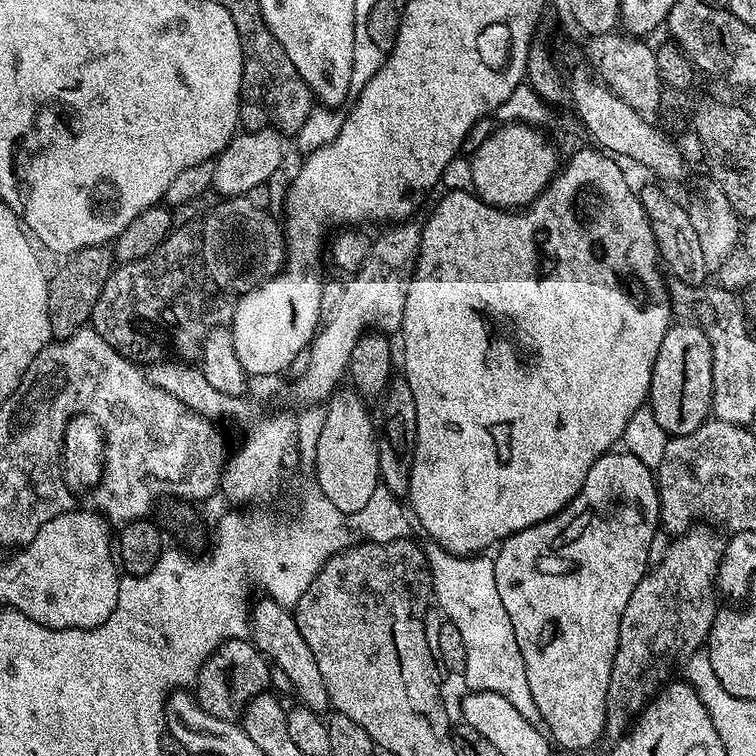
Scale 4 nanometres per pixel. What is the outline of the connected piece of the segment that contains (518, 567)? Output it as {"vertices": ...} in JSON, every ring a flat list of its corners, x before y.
{"vertices":[[613,450,590,466,590,474,586,474,586,482,578,490,578,494,558,514,549,520,538,522,521,532,515,532,499,545,500,553,494,556,494,582,498,582,498,598,502,598,502,606,506,606,506,614,510,614,510,622,514,626,514,638,518,642,518,650,522,654,522,662,526,666,526,682,530,682,530,698,534,698,534,706,538,706,538,714,546,729,547,735,556,740,564,748,572,752,580,752,583,748,592,748,605,735,608,726,608,707,606,706,606,690,610,686,610,670,614,662,614,654,618,650,618,626,622,626,622,610,626,610,626,602,630,602,630,594,634,594,634,586,642,582,648,571,647,547,660,528,660,492,656,489,656,478,653,469,648,468,629,452]]}

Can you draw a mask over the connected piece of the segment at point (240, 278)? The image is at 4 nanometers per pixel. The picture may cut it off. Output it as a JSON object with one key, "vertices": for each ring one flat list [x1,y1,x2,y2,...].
{"vertices":[[234,196,219,199,214,210,204,217,201,223,204,268,219,291,243,294,283,269,286,259,283,231,279,221,269,214,245,196]]}

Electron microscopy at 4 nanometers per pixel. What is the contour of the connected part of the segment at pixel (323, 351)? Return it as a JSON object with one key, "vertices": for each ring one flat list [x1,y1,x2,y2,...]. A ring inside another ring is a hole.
{"vertices":[[396,222,385,227,381,231,385,232,372,240,365,264,351,278,346,279,348,281,345,282,340,297,333,302,332,309,330,304,326,319,306,349,308,369,301,374,300,381,296,384,296,396,301,400,301,405,319,405,341,387,348,375,350,354,354,354,358,338,362,338,370,326,375,326,377,331,385,334,400,332,400,323,406,310,406,294,420,253,421,225,412,223]]}

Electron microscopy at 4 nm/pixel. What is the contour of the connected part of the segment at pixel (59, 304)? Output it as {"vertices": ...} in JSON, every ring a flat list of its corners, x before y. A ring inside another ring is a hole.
{"vertices":[[95,244,72,253,61,264,64,265,56,273,53,271,48,281,48,317,56,340,70,338,91,321,98,294,102,294,102,286,106,286,112,273,114,257,108,244]]}

